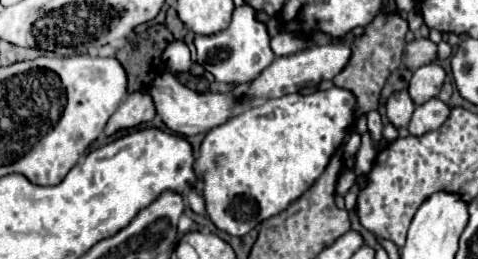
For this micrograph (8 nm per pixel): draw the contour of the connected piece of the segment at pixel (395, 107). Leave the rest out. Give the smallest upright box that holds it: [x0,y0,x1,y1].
[387,91,415,129]

